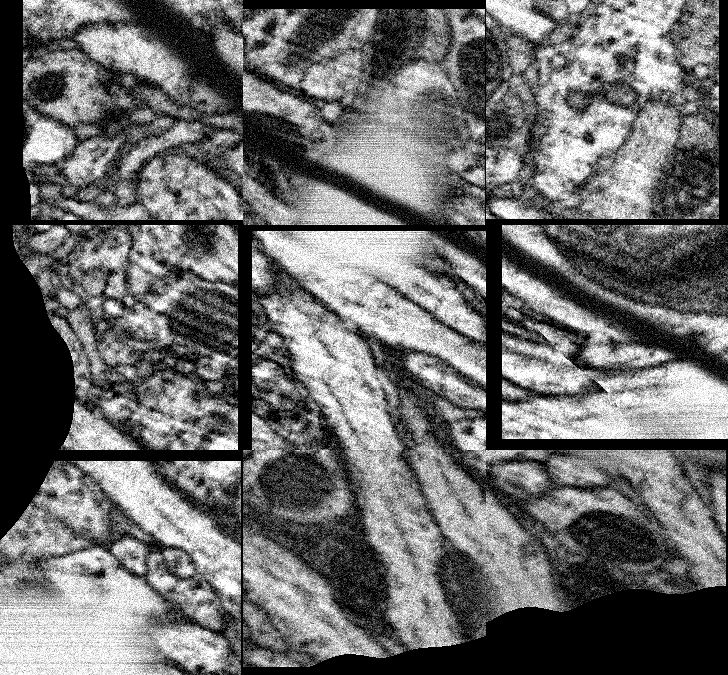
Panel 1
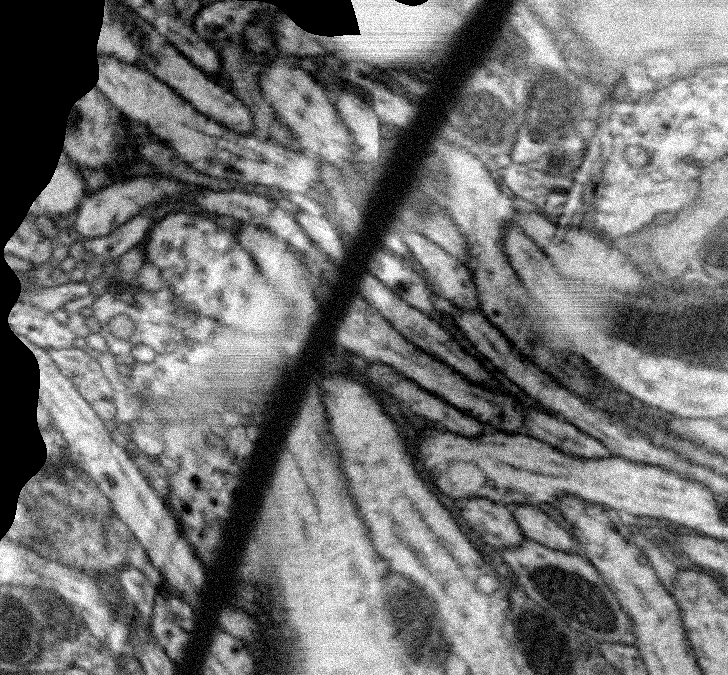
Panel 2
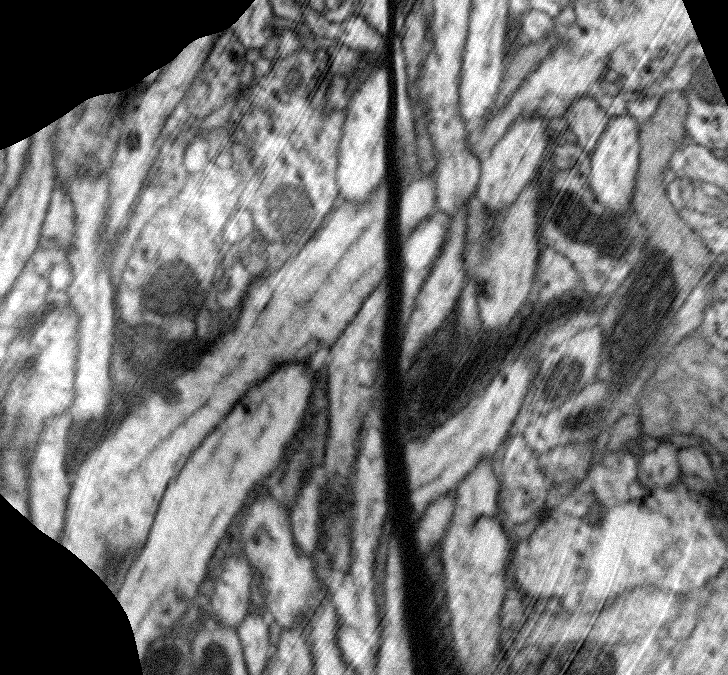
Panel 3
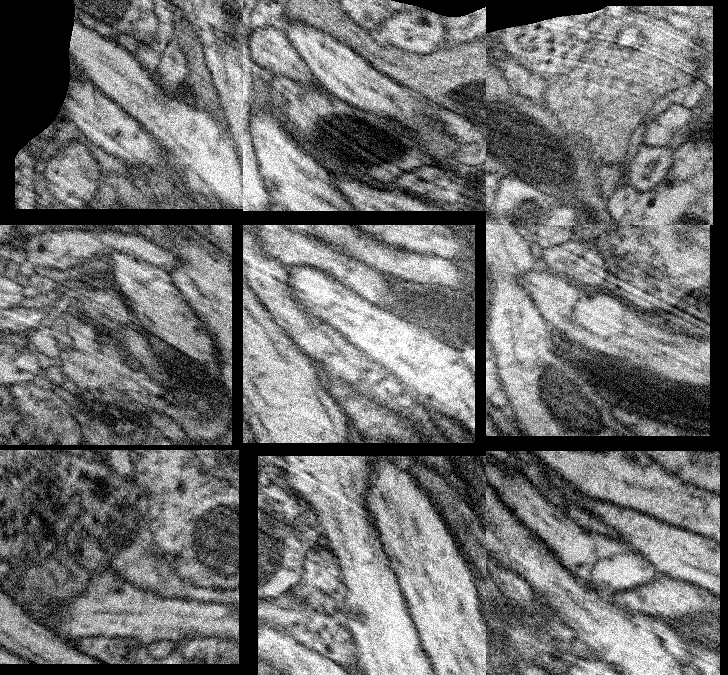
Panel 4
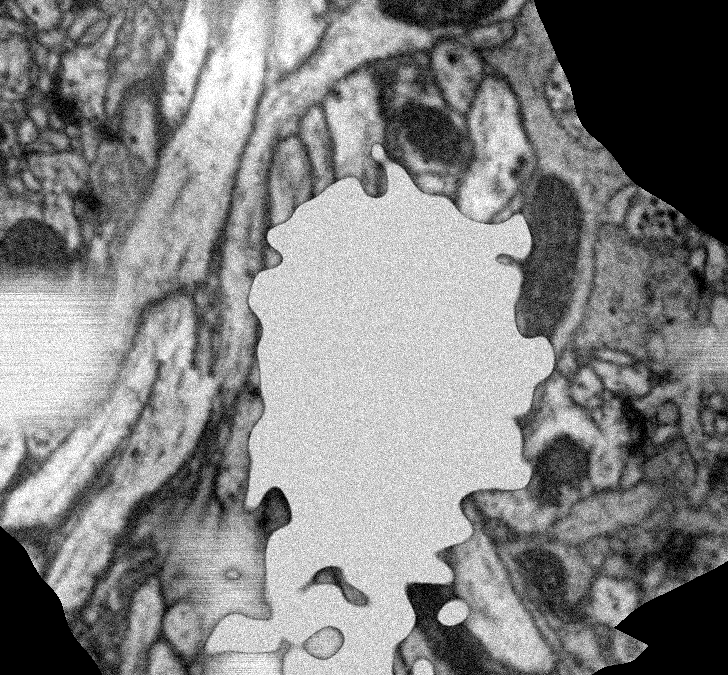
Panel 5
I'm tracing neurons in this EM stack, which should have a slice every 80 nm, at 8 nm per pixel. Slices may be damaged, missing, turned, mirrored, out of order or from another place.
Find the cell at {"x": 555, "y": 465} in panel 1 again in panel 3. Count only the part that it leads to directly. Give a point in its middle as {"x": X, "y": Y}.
{"x": 254, "y": 637}

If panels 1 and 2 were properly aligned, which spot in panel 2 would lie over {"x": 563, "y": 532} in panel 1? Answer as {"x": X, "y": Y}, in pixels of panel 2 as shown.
{"x": 524, "y": 577}

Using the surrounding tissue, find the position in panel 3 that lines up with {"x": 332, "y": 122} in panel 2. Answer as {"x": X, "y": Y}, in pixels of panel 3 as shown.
{"x": 522, "y": 167}

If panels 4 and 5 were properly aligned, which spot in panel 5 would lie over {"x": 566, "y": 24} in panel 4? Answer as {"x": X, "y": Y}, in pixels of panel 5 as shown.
{"x": 668, "y": 231}

